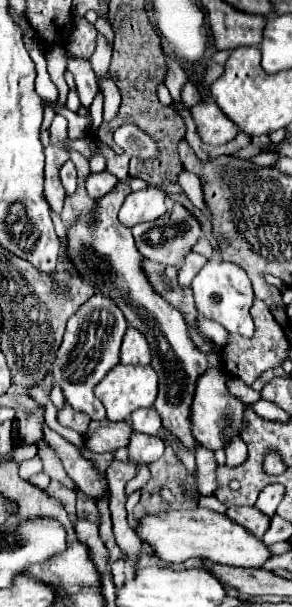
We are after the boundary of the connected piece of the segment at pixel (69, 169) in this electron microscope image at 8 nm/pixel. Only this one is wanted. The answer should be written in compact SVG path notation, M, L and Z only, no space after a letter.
M66 162L62 166L60 169L60 179L68 194L76 191L76 168L73 162Z

